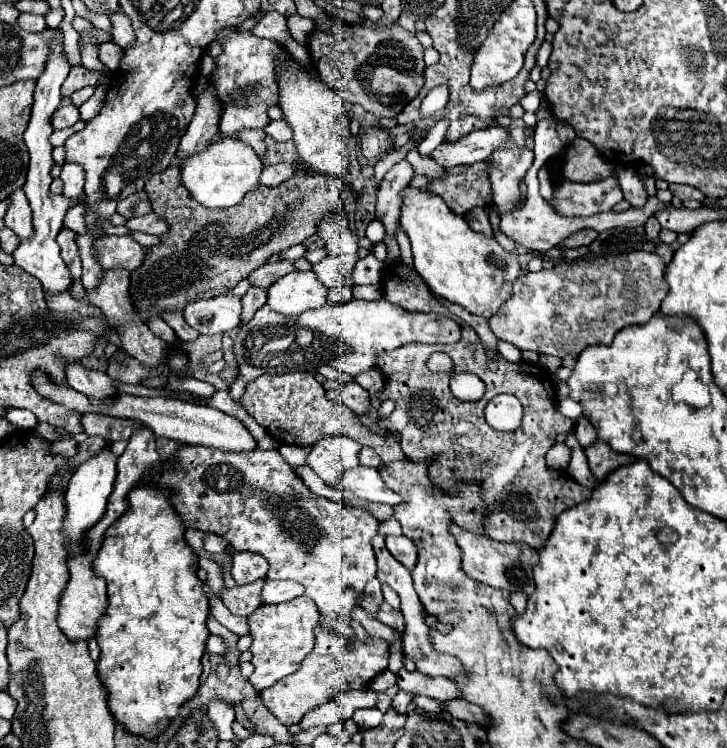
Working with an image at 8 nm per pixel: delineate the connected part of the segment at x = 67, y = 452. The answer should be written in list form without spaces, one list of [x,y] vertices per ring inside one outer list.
[[[59,439],[49,445],[51,455],[61,455],[63,459],[71,459],[77,453],[77,441],[75,439]]]

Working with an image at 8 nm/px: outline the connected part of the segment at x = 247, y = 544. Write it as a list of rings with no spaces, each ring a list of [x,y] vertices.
[[[183,445],[173,453],[171,461],[171,467],[163,463],[157,485],[171,493],[171,505],[181,517],[185,529],[215,533],[237,551],[263,555],[269,563],[267,579],[291,579],[303,583],[307,597],[311,597],[319,607],[323,629],[335,631],[347,643],[355,639],[351,629],[351,611],[357,605],[357,597],[363,593],[365,583],[375,577],[375,553],[371,539],[377,533],[377,519],[371,513],[311,493],[275,449],[227,453],[221,449],[207,449],[205,445]]]

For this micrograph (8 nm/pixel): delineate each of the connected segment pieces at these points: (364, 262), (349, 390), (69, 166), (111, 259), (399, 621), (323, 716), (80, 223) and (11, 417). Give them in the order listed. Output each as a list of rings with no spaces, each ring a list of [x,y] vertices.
[[[369,253],[365,259],[359,259],[353,271],[353,281],[357,285],[367,285],[367,283],[381,283],[381,271],[383,271],[383,263],[375,259],[373,253]]]
[[[349,381],[347,385],[343,385],[343,403],[359,417],[371,413],[369,393],[361,385],[357,385],[355,381]]]
[[[65,161],[65,163],[63,163],[63,171],[65,171],[65,173],[61,173],[61,179],[63,179],[63,183],[65,183],[63,195],[79,201],[79,195],[83,193],[83,183],[85,183],[83,167],[81,167],[79,163],[69,163],[69,161]]]
[[[105,237],[99,241],[99,245],[95,245],[95,253],[99,253],[99,265],[103,269],[123,267],[127,271],[133,271],[145,257],[143,249],[145,247],[131,237]]]
[[[383,603],[383,605],[381,605],[381,609],[377,611],[377,619],[379,619],[381,623],[385,623],[385,625],[393,627],[395,631],[401,631],[401,633],[403,633],[403,629],[405,629],[401,611],[395,611],[395,609],[393,609],[391,605],[387,605],[387,603]]]
[[[365,687],[361,691],[345,691],[341,695],[337,695],[335,699],[331,699],[329,703],[325,705],[319,705],[315,707],[313,711],[309,711],[299,727],[303,731],[309,731],[313,727],[325,727],[325,725],[331,725],[331,723],[339,723],[339,721],[345,721],[353,715],[353,711],[357,709],[363,709],[363,707],[375,707],[375,701],[377,701],[377,695],[371,687]]]
[[[79,203],[67,211],[63,220],[63,225],[69,227],[69,229],[78,234],[82,234],[87,231],[85,215],[85,206],[83,203]]]
[[[7,408],[5,409],[5,418],[18,429],[34,429],[38,425],[36,416],[25,409]]]

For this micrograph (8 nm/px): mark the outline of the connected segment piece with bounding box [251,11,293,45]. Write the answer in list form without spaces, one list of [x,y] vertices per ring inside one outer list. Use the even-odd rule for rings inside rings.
[[[269,11],[263,19],[259,19],[259,23],[251,31],[257,37],[267,37],[267,39],[273,39],[273,41],[279,41],[279,43],[285,43],[285,45],[289,45],[293,41],[293,37],[287,31],[285,17],[277,11]]]

